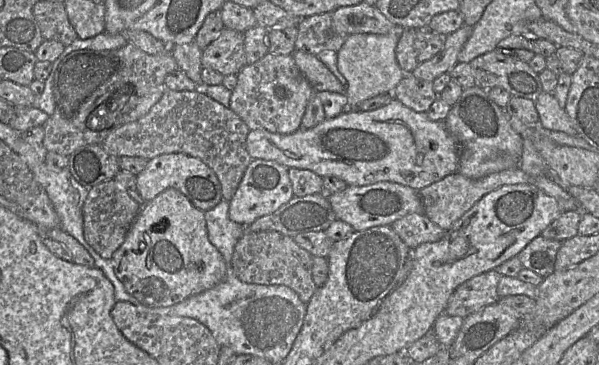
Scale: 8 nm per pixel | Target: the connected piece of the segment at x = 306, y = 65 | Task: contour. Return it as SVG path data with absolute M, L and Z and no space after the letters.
M297 49L291 55L315 92L329 91L345 93L345 87L318 57Z

